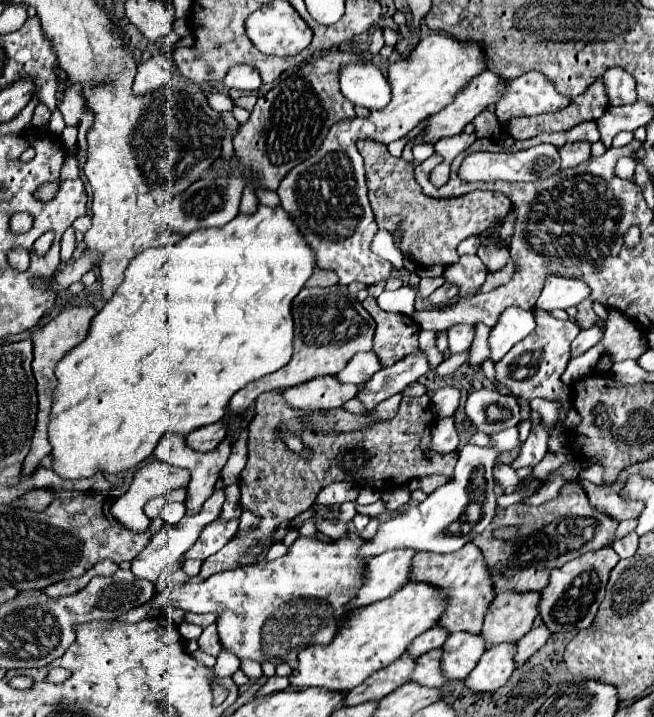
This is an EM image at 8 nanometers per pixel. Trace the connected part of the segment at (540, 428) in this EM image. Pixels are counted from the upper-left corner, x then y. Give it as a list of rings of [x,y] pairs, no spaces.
[[[539,423],[535,427],[531,427],[527,441],[521,445],[519,457],[511,463],[511,467],[519,469],[519,467],[535,467],[547,453],[547,439],[549,439],[549,427],[545,423]]]

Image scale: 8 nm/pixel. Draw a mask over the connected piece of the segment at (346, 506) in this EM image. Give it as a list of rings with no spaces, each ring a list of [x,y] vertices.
[[[349,501],[349,503],[343,503],[339,513],[333,517],[333,521],[351,521],[355,515],[355,503]]]

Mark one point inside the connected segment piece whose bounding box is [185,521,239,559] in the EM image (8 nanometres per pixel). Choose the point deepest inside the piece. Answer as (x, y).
(213, 537)

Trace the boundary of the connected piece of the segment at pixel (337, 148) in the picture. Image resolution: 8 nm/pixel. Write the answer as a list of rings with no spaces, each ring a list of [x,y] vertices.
[[[445,33],[427,35],[419,41],[407,61],[401,59],[389,65],[389,105],[369,111],[367,117],[353,117],[335,123],[319,151],[291,169],[281,181],[277,189],[281,207],[289,213],[299,227],[299,233],[303,233],[307,245],[311,245],[315,251],[317,265],[339,275],[339,285],[349,285],[353,281],[373,285],[389,279],[393,273],[391,263],[377,257],[369,249],[369,243],[377,233],[377,225],[367,201],[365,169],[357,151],[357,141],[375,139],[387,145],[405,137],[425,117],[439,113],[439,109],[451,103],[455,93],[461,91],[481,71],[485,71],[485,57],[479,45],[457,41]]]

